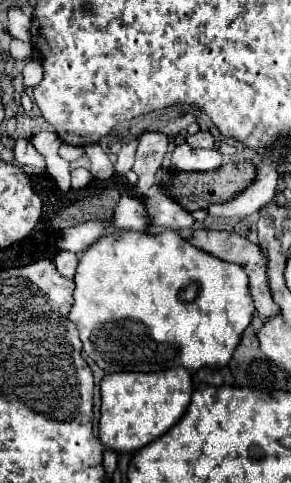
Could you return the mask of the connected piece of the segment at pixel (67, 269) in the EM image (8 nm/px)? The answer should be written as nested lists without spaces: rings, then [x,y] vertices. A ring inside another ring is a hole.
[[[59,252],[55,256],[55,264],[57,264],[57,270],[65,278],[73,278],[75,276],[75,268],[77,268],[77,256],[73,252]]]

